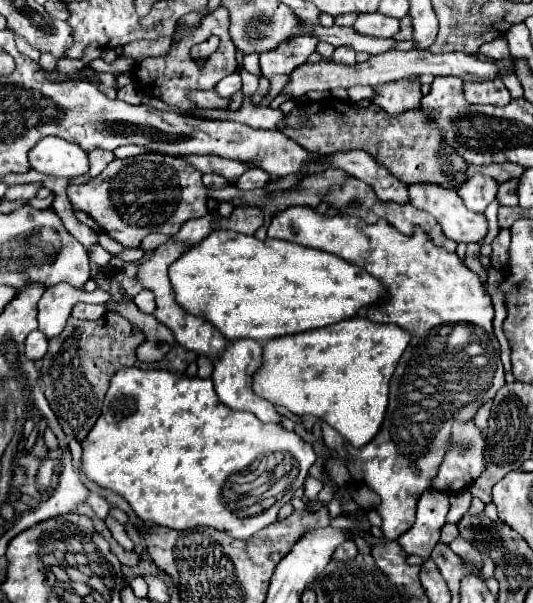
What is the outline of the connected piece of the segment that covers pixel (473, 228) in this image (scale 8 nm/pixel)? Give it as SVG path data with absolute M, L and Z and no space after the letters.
M417 183L409 185L409 203L431 213L437 223L441 225L445 237L457 241L457 243L469 243L469 241L481 241L487 235L487 219L483 213L473 213L465 207L463 199L457 195L455 189L445 189L435 183Z

